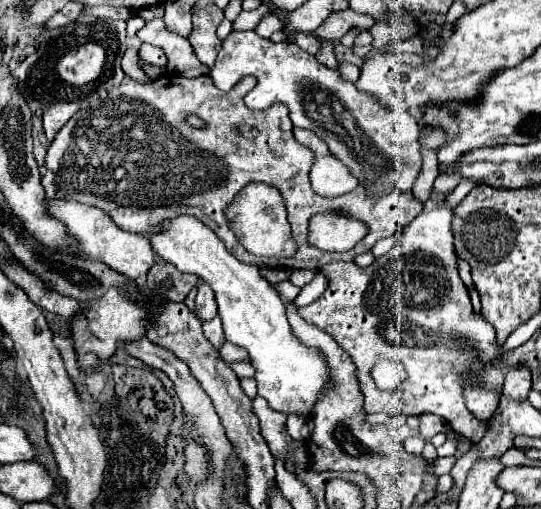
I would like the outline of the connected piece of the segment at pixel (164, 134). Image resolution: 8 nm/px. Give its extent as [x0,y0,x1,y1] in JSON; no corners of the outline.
[42,73,422,271]

